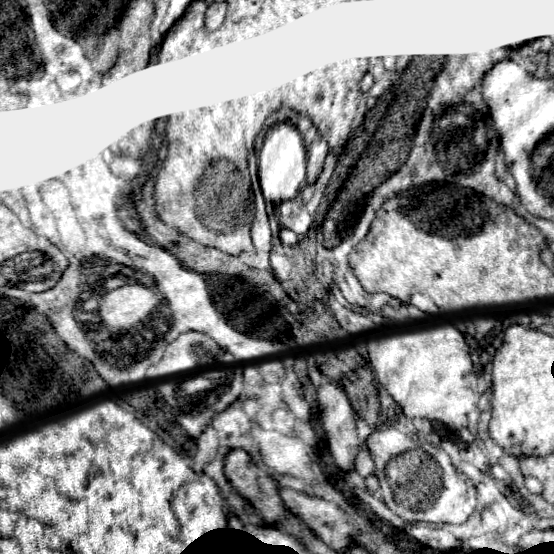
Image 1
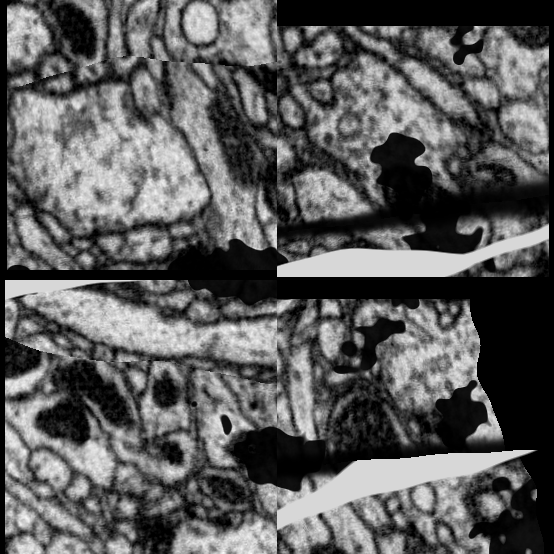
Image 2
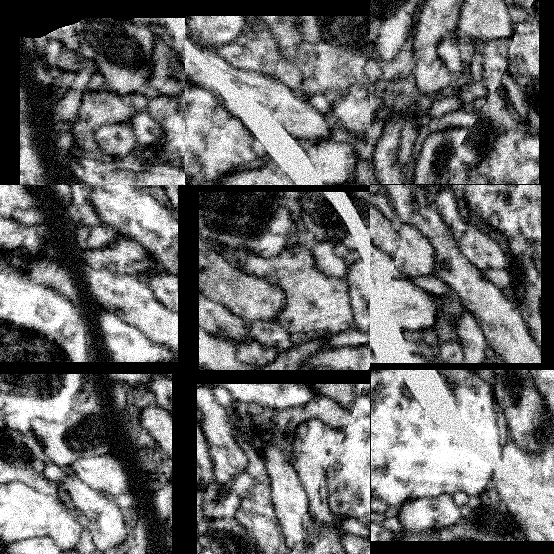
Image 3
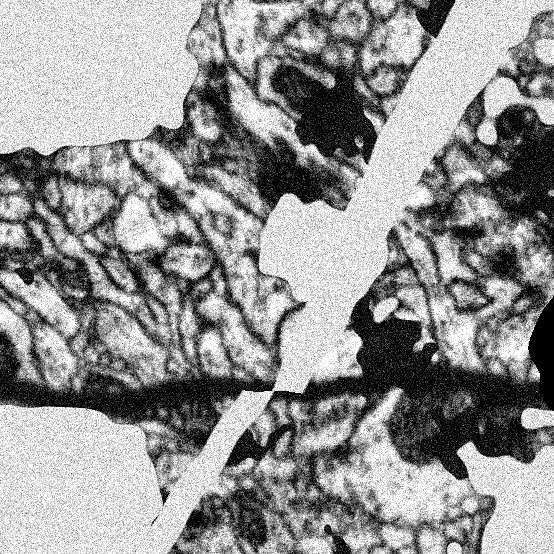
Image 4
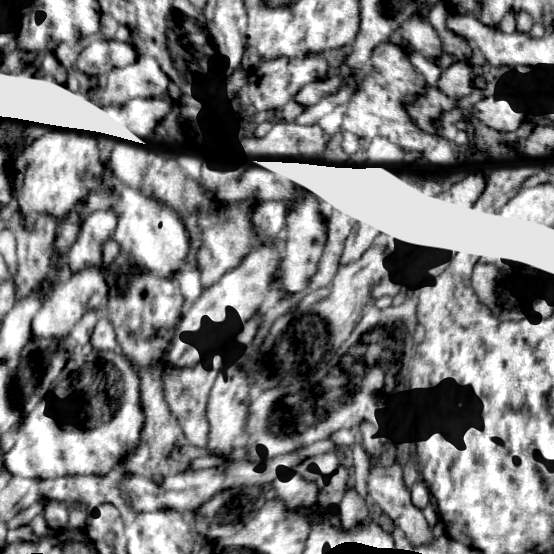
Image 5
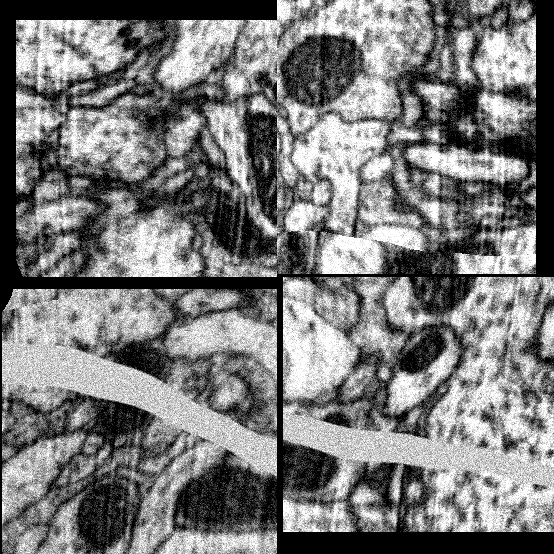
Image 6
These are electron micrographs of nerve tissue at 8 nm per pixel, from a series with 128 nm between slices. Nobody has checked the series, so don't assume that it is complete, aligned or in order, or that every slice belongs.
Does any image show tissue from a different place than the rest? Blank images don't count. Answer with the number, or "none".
1

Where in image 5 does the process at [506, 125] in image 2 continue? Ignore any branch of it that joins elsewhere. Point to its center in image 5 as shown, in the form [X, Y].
[98, 59]

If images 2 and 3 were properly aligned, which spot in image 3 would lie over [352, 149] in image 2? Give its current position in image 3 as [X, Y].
[165, 171]

